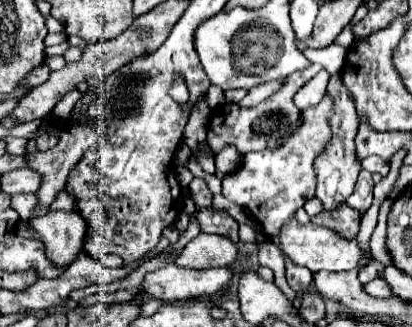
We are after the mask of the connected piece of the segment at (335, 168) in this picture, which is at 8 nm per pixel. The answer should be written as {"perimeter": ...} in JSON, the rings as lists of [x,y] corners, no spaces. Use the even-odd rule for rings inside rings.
{"perimeter":[[[341,71],[329,77],[325,95],[329,95],[333,99],[333,115],[329,117],[331,139],[327,141],[325,149],[315,159],[315,177],[317,177],[315,197],[323,203],[323,211],[335,211],[353,193],[357,175],[361,171],[361,161],[355,151],[355,135],[357,135],[357,127],[359,127],[359,117],[355,111],[355,101],[351,97],[351,93],[347,91],[347,87],[343,85]]]}

